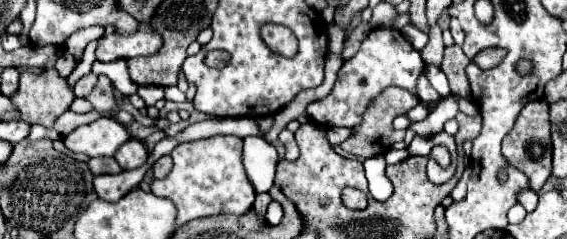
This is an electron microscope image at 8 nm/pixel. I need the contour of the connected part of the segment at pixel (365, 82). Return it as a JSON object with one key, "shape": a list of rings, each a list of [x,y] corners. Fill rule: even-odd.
{"shape":[[[379,27],[379,29],[373,29],[361,43],[361,49],[357,51],[357,55],[351,59],[351,61],[345,61],[339,69],[339,75],[337,75],[337,81],[335,81],[335,87],[331,89],[331,93],[325,97],[325,99],[319,99],[315,103],[311,103],[307,107],[307,113],[311,115],[311,119],[319,125],[325,125],[329,123],[331,127],[357,127],[367,111],[367,107],[375,101],[375,97],[385,91],[387,87],[403,87],[407,91],[411,91],[415,97],[417,97],[417,79],[419,75],[425,71],[425,63],[419,55],[417,49],[413,49],[413,45],[397,31],[397,29],[389,29],[389,27]]]}

